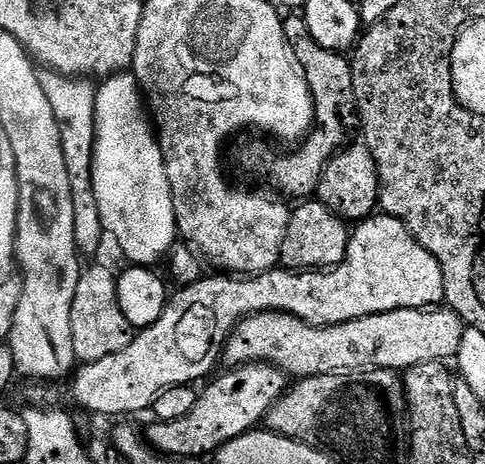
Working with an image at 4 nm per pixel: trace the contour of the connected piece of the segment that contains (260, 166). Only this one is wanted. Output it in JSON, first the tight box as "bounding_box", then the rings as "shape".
{"bounding_box":[228,17,356,200],"shape":[[[287,17],[283,21],[282,27],[288,44],[292,44],[292,52],[296,52],[296,60],[300,60],[300,68],[304,68],[308,88],[314,97],[313,129],[297,147],[299,150],[295,154],[285,154],[284,151],[269,146],[269,144],[274,144],[262,136],[254,136],[258,138],[250,139],[242,138],[243,136],[235,137],[228,146],[228,166],[229,169],[230,166],[234,170],[242,169],[244,177],[271,186],[271,188],[266,188],[287,199],[306,200],[317,195],[318,185],[324,176],[324,168],[333,160],[335,154],[351,141],[350,134],[346,129],[353,122],[355,125],[356,122],[354,77],[350,67],[351,59],[345,53],[320,48],[320,44],[316,44],[316,40],[312,40],[306,27],[305,17]]]}

